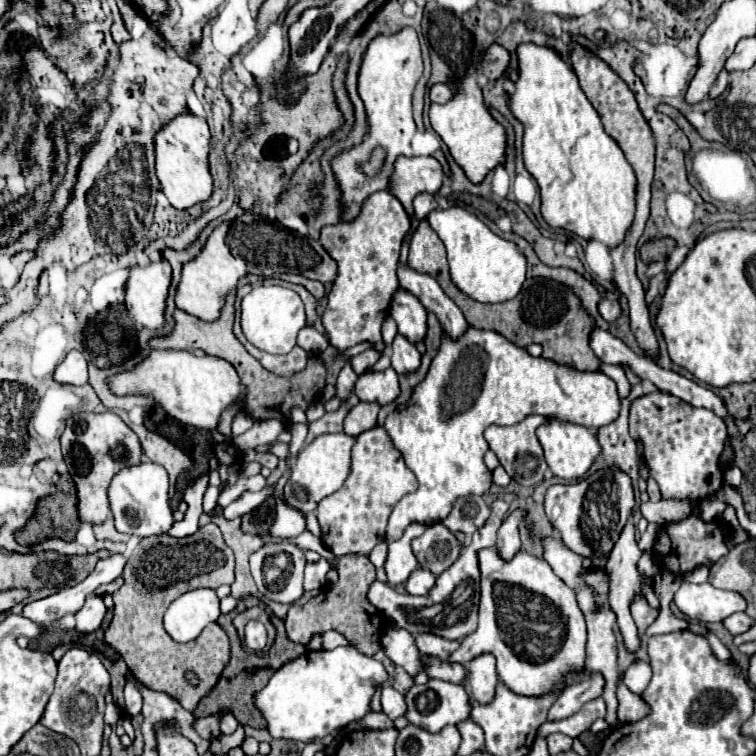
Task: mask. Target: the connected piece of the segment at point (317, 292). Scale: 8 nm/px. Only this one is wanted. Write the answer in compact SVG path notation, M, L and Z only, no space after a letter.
M298 275L298 283L302 283L316 299L322 299L324 297L324 285L320 281L312 281L312 279L306 279L306 277L300 277Z

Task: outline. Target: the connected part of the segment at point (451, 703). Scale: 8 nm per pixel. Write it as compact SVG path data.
M430 679L426 685L414 685L406 693L406 703L408 703L408 713L406 719L430 733L440 733L446 725L458 725L470 717L470 695L462 685L448 685L446 681L440 679Z

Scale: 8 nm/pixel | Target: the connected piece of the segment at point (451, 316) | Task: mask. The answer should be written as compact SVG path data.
M400 265L398 279L400 279L400 287L404 287L408 293L418 297L418 301L424 305L424 309L438 317L444 333L450 339L456 341L458 337L462 337L466 333L468 323L464 321L464 315L456 307L456 303L440 289L440 285L436 285L434 277L416 273L416 271L408 269L408 265Z

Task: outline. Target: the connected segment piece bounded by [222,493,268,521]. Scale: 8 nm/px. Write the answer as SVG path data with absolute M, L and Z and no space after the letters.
M244 493L236 503L230 503L226 509L224 509L224 519L232 521L236 517L244 517L246 513L254 511L258 505L262 505L266 501L268 493Z

